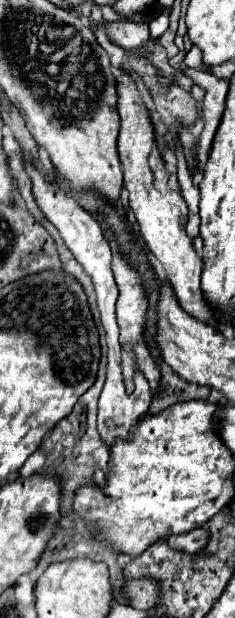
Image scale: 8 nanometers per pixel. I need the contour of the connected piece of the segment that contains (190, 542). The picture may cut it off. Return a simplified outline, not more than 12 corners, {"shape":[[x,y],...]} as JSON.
{"shape":[[207,529],[167,537],[169,547],[177,551],[197,553],[205,543]]}

